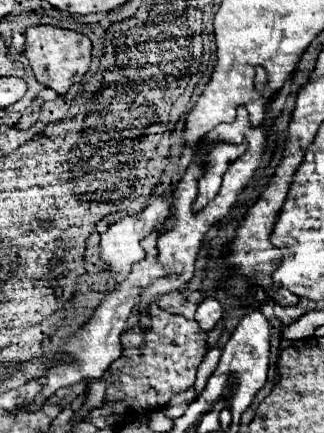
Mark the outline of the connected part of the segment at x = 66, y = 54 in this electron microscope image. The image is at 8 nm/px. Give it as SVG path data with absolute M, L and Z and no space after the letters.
M36 25L30 27L26 33L26 47L24 47L24 57L28 59L28 65L34 73L34 77L54 89L58 95L64 95L76 81L82 79L82 75L90 67L90 51L92 43L86 35L70 31L70 29L60 29L52 25Z

